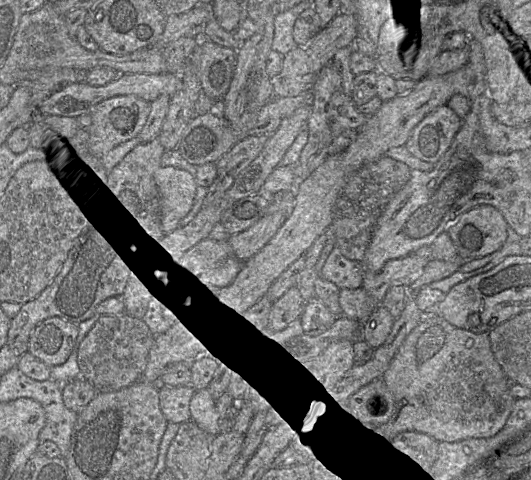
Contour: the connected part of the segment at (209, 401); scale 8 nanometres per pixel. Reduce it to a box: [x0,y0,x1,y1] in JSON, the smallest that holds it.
[190,388,221,436]

